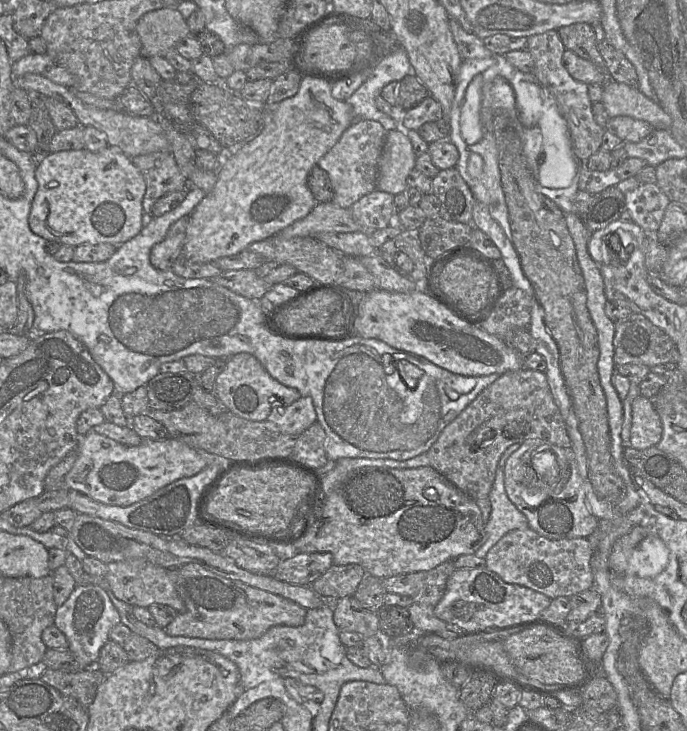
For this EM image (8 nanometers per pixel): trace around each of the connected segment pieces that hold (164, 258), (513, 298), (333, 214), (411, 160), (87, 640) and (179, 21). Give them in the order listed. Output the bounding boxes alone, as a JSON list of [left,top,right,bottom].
[[150,216,189,270],[479,287,533,340],[277,202,363,239],[376,129,416,195],[54,584,121,669],[137,7,191,57]]

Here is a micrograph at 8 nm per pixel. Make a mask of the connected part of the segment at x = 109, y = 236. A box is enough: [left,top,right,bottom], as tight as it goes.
[28,145,147,248]

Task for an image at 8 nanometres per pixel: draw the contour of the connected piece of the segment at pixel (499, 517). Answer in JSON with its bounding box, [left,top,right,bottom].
[475,466,529,558]

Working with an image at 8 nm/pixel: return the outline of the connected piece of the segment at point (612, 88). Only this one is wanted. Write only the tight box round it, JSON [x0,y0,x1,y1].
[601,80,671,130]

